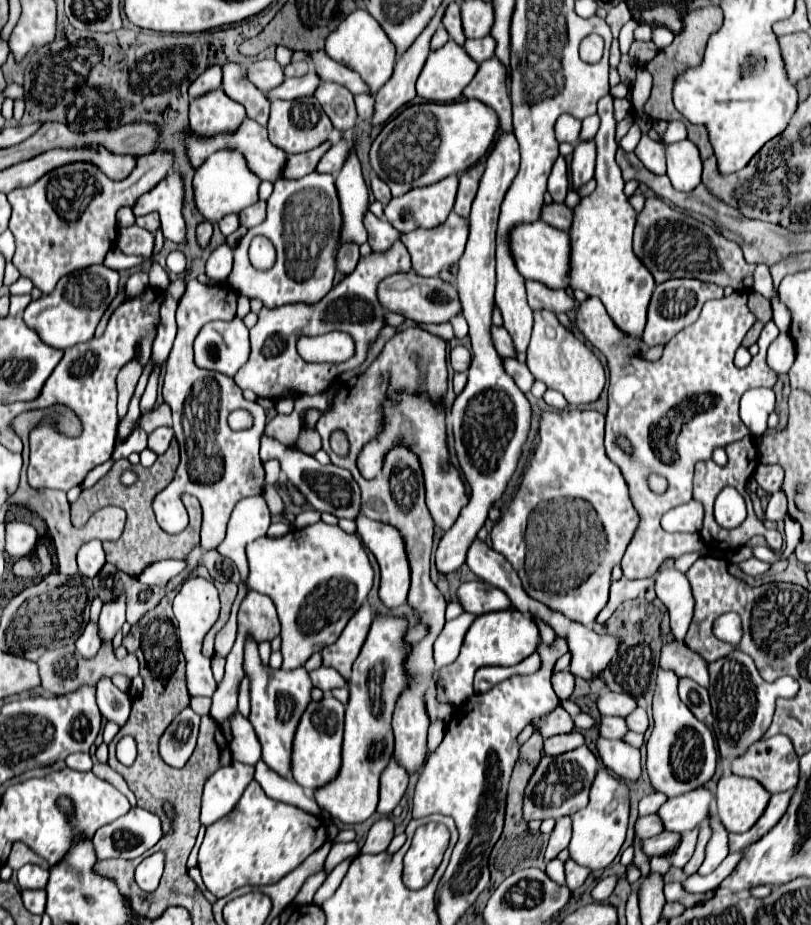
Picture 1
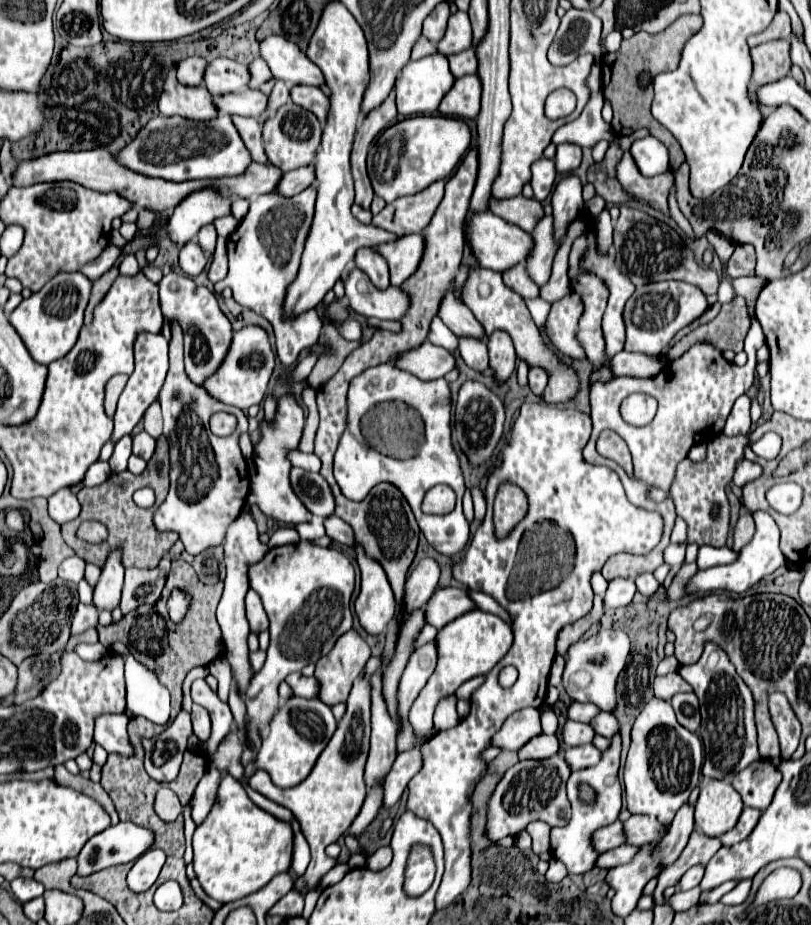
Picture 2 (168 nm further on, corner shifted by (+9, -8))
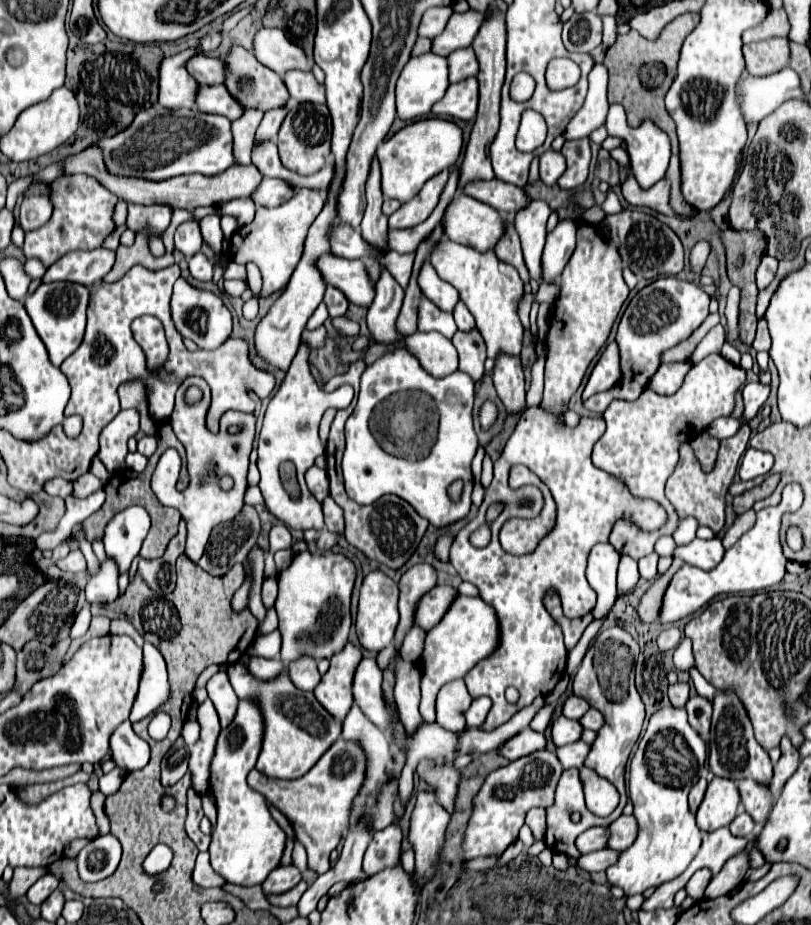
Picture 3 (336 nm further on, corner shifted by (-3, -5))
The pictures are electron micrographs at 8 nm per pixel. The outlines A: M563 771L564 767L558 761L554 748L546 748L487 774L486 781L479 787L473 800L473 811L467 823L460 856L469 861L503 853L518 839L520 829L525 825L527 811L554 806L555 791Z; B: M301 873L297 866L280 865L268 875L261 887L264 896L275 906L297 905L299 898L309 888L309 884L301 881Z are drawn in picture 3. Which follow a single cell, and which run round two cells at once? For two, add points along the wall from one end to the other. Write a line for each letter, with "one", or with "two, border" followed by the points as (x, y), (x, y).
A: one
B: two, border (301, 881), (283, 893), (266, 896)

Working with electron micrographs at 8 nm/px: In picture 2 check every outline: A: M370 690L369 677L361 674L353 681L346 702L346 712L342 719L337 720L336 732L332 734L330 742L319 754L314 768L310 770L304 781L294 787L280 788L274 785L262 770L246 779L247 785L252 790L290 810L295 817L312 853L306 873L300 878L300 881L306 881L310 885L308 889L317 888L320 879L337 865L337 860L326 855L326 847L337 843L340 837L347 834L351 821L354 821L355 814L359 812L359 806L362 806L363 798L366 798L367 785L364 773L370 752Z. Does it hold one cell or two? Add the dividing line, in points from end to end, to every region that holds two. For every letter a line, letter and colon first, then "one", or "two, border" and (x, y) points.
A: one

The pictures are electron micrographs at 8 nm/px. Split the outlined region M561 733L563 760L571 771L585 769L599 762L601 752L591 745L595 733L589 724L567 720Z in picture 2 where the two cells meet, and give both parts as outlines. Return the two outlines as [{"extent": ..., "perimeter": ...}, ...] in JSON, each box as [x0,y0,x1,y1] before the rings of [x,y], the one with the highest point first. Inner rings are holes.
[{"extent":[561,720,595,748],"perimeter":[[[567,720],[561,730],[562,748],[569,748],[578,745],[592,743],[595,736],[591,726],[586,723]]]},{"extent":[562,743,601,771],"perimeter":[[[587,743],[569,748],[562,748],[563,760],[570,766],[571,771],[585,769],[596,765],[600,758],[601,752],[597,747]]]}]

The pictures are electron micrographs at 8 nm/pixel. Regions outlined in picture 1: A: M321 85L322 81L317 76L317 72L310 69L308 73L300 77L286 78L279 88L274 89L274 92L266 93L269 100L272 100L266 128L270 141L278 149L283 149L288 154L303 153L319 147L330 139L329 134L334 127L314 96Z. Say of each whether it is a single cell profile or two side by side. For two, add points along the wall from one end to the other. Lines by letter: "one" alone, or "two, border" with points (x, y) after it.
A: two, border (313, 96), (310, 95), (297, 99), (276, 97), (272, 100)

